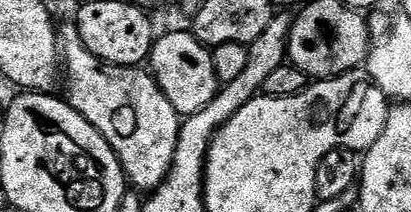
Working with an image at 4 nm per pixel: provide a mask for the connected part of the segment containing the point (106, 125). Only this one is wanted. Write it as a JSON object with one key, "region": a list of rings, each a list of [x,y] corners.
{"region":[[[77,30],[64,35],[65,98],[72,109],[87,119],[117,153],[127,180],[139,192],[155,191],[168,177],[176,157],[182,119],[178,110],[164,97],[158,82],[142,67],[113,67],[103,63],[84,45]]]}

